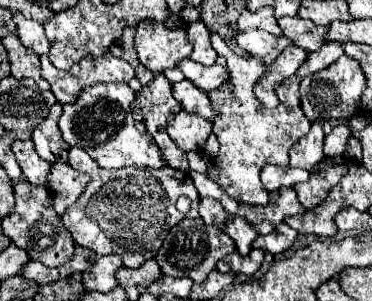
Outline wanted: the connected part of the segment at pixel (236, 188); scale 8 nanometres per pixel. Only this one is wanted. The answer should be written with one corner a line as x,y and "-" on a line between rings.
232,51
224,53
228,61
230,79
222,83
222,87
208,93
210,103
218,117
214,119
214,135
218,137
220,151
208,163
208,177
216,181
232,199
242,201
246,205
264,205
268,203
268,191
260,183
260,171
264,165
288,167
288,151
290,147
310,131
310,121
302,113
300,107
290,109
282,103
274,109
262,107
262,103
254,97
254,83
264,73
262,59
254,57
238,57

